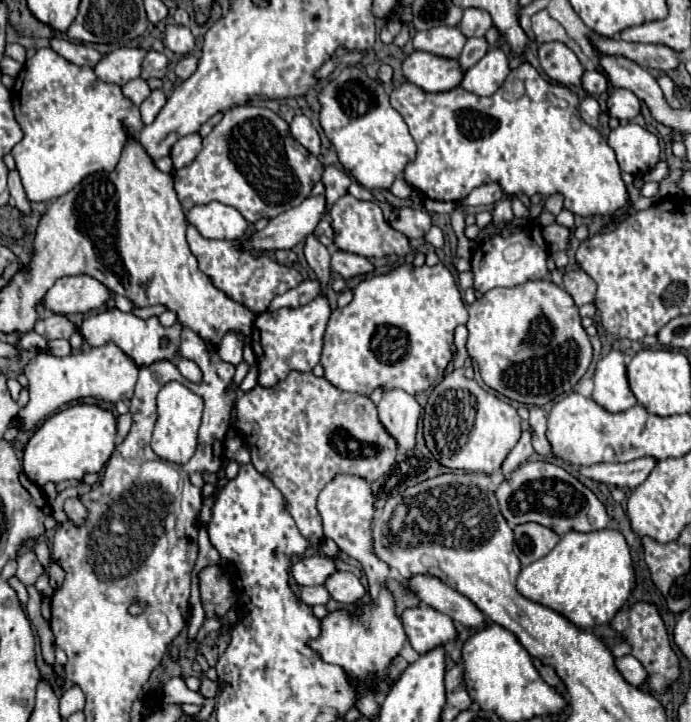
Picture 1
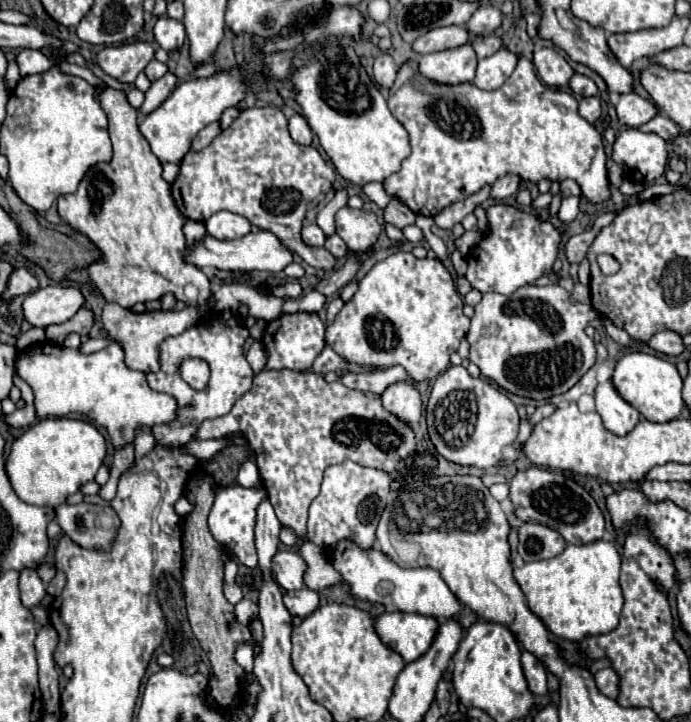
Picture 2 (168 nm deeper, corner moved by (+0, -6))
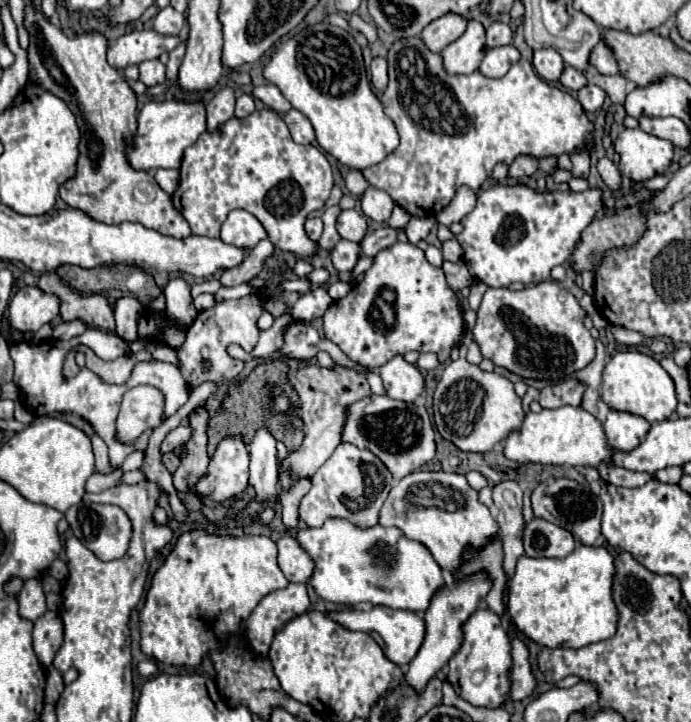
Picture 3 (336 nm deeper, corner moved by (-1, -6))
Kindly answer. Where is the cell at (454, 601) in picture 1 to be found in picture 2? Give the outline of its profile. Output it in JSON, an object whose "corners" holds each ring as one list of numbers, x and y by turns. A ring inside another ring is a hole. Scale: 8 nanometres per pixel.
{"corners":[[345,542,343,550,337,546,331,554,331,564,335,570,341,574,343,584,349,584,351,594,357,600,367,600,367,602,377,602,383,604,385,608,401,610,401,612,417,612,425,616,433,616,437,620,443,618,453,618,459,612,459,604,455,594,449,590,441,574,431,568,401,568,397,566,385,552,375,550,375,548,361,548,355,542]]}

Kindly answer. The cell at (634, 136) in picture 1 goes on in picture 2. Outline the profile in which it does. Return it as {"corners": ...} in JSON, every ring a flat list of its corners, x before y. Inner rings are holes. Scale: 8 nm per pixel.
{"corners":[[627,128,617,136,611,158,623,168,625,180,651,184,663,176,669,150,659,134,645,134,637,128]]}

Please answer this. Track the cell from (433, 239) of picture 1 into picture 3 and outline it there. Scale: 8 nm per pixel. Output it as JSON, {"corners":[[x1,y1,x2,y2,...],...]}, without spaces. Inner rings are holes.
{"corners":[[396,206,396,208,392,210,392,216,390,216,390,220,388,220,388,226,390,226,390,228,404,228,404,226,408,224,408,220,410,220,408,212,404,212,404,208]]}

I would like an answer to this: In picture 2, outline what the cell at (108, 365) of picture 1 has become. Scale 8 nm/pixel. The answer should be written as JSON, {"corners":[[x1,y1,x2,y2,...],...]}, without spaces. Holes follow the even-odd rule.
{"corners":[[43,342,17,354,15,374,33,388,39,418,87,414,107,430,115,450,131,444,137,430,175,418,175,398,151,392,145,374,129,370,123,364,123,350,119,344,109,344,99,352,83,354,79,348]]}

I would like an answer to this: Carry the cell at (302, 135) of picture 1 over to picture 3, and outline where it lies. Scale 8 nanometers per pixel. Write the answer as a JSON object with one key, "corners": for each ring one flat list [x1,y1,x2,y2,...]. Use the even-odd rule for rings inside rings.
{"corners":[[290,110,288,114,284,114,284,122,286,122,294,142,298,142,298,144,312,144,314,142,314,128,302,112]]}

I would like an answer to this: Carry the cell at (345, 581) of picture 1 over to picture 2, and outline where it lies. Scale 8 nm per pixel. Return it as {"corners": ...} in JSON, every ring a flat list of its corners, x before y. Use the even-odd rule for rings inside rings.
{"corners":[[301,540,297,546,297,554,307,564,307,570,303,574,303,582,307,588,323,590,327,586,341,582,339,572,335,572,335,568,331,568,331,564,327,562,327,558,319,546,311,544,309,540]]}

